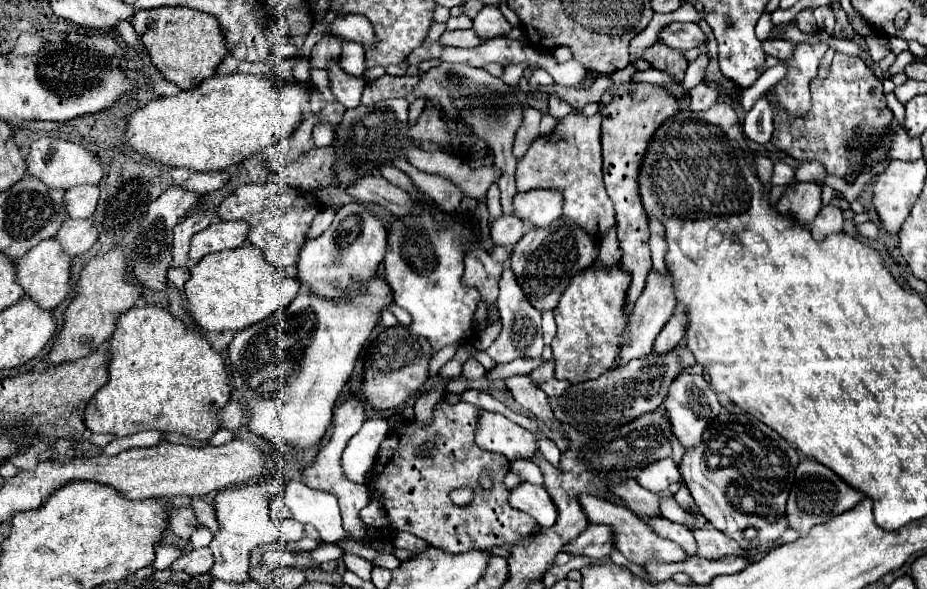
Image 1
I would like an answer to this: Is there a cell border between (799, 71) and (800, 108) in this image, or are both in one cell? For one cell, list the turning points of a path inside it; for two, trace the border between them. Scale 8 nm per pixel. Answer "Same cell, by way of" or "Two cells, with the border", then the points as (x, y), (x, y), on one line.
Same cell, by way of (800, 90)

